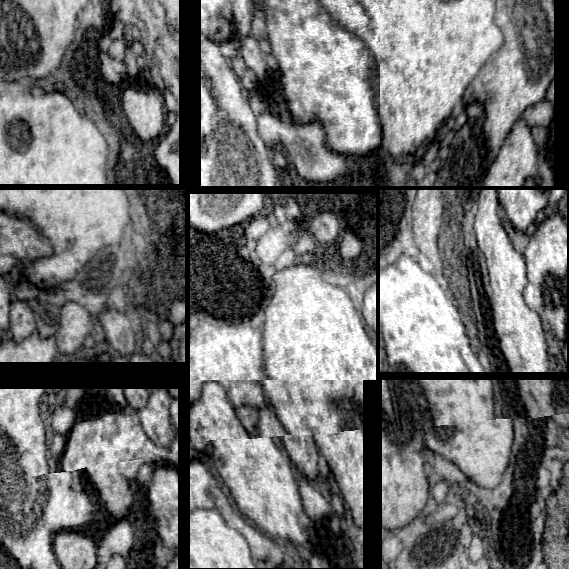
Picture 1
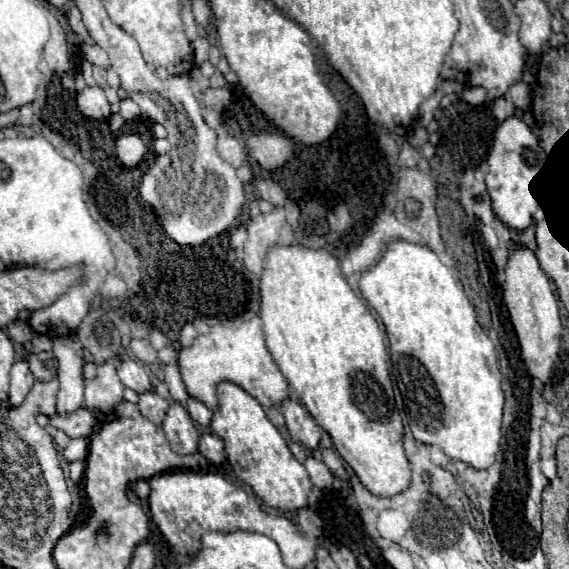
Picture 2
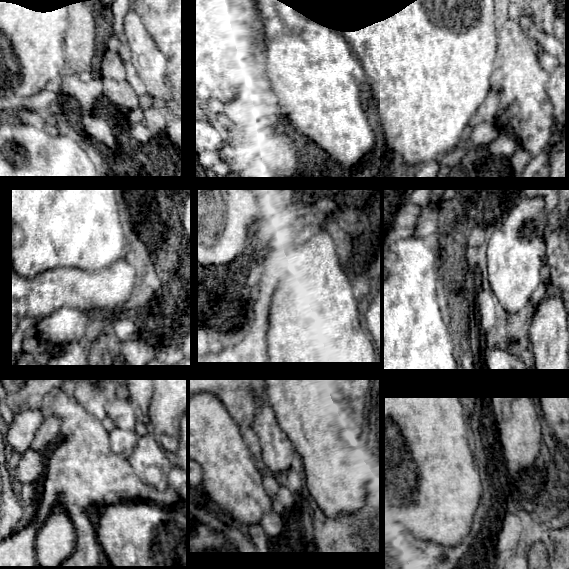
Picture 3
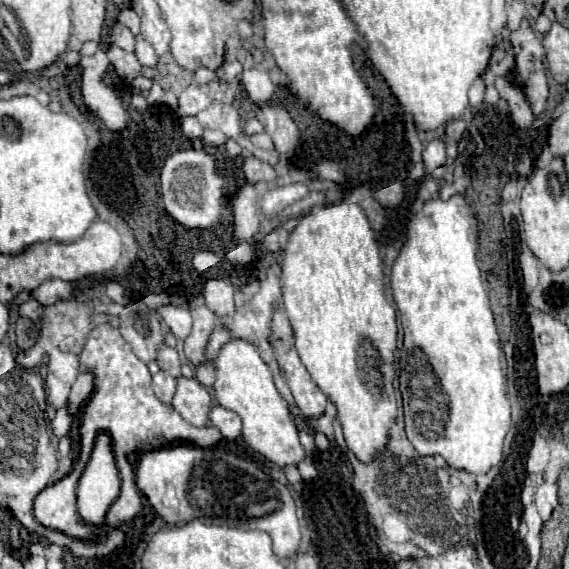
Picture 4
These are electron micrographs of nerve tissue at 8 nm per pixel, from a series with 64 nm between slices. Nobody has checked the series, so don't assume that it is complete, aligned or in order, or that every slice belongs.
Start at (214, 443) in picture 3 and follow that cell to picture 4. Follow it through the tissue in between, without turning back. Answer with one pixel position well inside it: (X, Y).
(244, 385)

